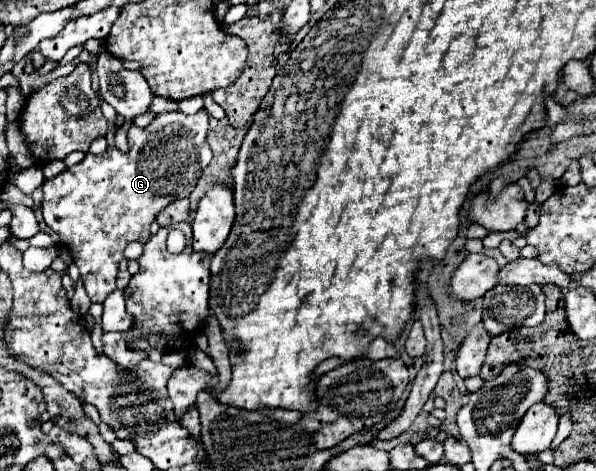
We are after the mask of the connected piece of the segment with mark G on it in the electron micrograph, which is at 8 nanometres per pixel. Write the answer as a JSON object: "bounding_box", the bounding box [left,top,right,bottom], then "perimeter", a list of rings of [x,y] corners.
{"bounding_box":[44,108,212,304],"perimeter":[[[204,108],[192,116],[184,112],[158,114],[146,128],[130,126],[126,152],[108,148],[98,156],[86,154],[80,164],[44,182],[44,222],[50,230],[58,232],[60,242],[68,246],[92,302],[102,304],[116,288],[124,248],[134,240],[146,244],[150,240],[148,226],[156,214],[172,200],[186,198],[194,190],[202,170],[212,158],[206,144],[208,120],[210,116]]]}

